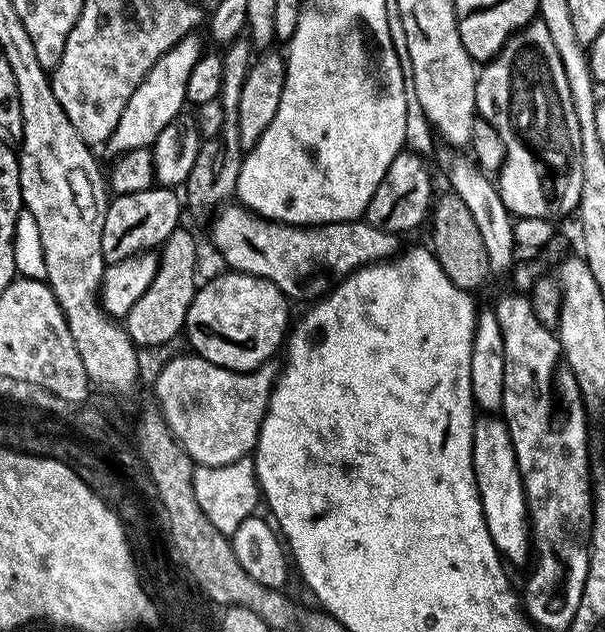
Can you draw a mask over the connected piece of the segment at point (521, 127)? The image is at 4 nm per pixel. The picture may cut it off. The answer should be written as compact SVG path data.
M532 21L523 28L522 31L516 31L510 39L503 45L503 50L490 60L478 72L475 80L475 101L477 111L482 118L487 119L501 133L501 141L505 145L505 161L503 167L497 172L497 186L501 201L507 206L512 216L523 218L543 218L552 221L560 221L567 214L578 212L579 202L581 201L581 129L577 125L577 113L573 111L573 97L569 93L569 81L565 77L565 65L561 65L561 57L557 53L557 45L549 37L549 29L541 21Z

